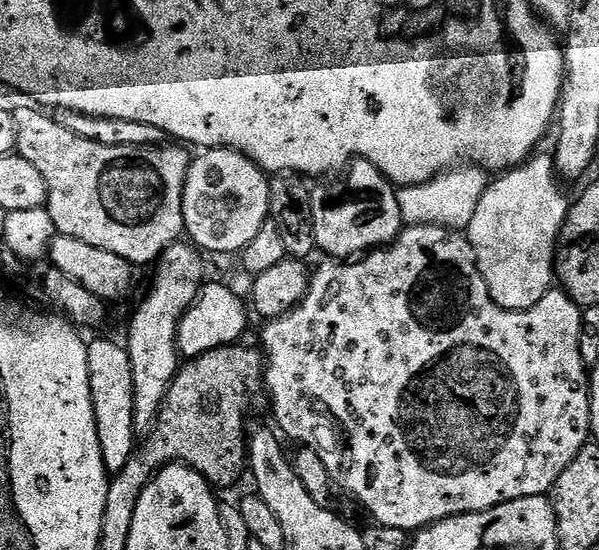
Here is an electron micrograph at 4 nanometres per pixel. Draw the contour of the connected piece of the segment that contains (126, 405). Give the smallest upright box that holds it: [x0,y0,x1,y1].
[87,335,137,474]

